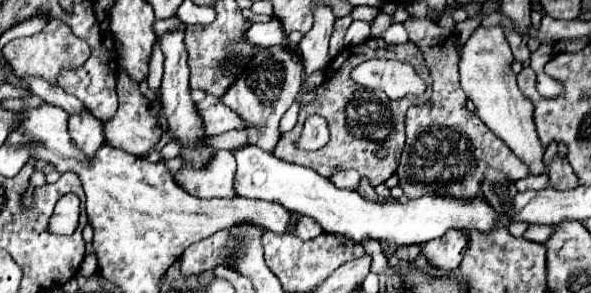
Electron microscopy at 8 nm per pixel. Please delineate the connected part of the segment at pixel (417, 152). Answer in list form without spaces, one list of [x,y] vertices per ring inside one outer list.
[[[409,18],[403,22],[413,44],[427,56],[433,94],[423,106],[413,106],[407,112],[407,142],[399,160],[397,176],[409,200],[425,194],[449,194],[455,198],[481,196],[481,178],[485,168],[501,168],[503,172],[515,172],[515,180],[525,178],[529,168],[501,142],[475,112],[465,108],[465,92],[459,86],[459,54],[455,30],[445,30],[433,24],[431,18]]]

